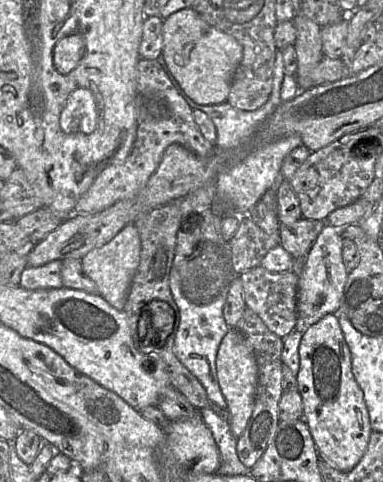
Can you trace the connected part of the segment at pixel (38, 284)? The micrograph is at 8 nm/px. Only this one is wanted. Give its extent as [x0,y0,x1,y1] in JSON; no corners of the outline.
[20,260,62,290]

